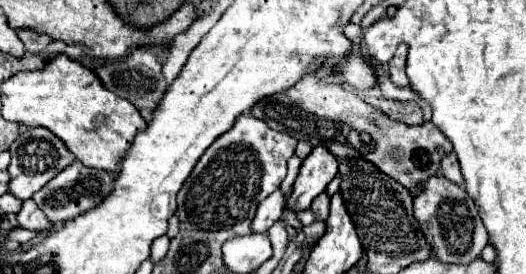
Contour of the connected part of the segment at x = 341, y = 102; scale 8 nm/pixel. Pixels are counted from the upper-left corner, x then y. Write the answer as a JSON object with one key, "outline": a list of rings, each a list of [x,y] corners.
{"outline":[[[314,75],[302,77],[292,87],[260,99],[250,113],[262,119],[268,127],[284,131],[298,141],[308,141],[314,147],[326,145],[336,157],[362,157],[376,165],[382,173],[390,175],[412,191],[414,183],[422,185],[438,173],[440,159],[448,155],[450,143],[434,123],[426,121],[416,127],[392,121],[372,105],[364,103],[354,91],[330,81],[320,81]]]}

